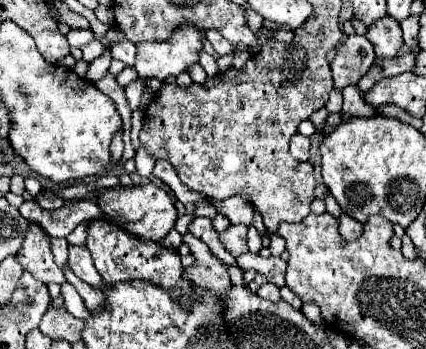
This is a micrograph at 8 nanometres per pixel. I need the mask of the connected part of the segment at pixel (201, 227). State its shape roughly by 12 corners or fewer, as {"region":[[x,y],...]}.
{"region":[[193,218],[189,232],[201,238],[217,258],[235,266],[221,246],[219,232],[209,218]]}

